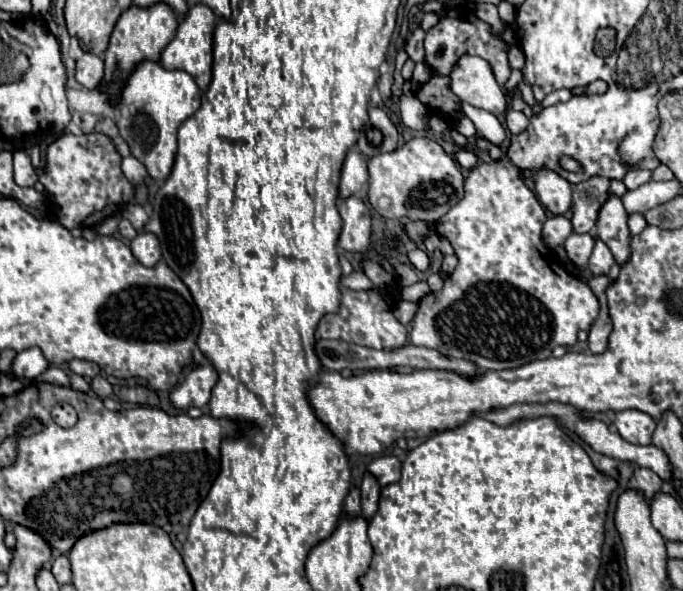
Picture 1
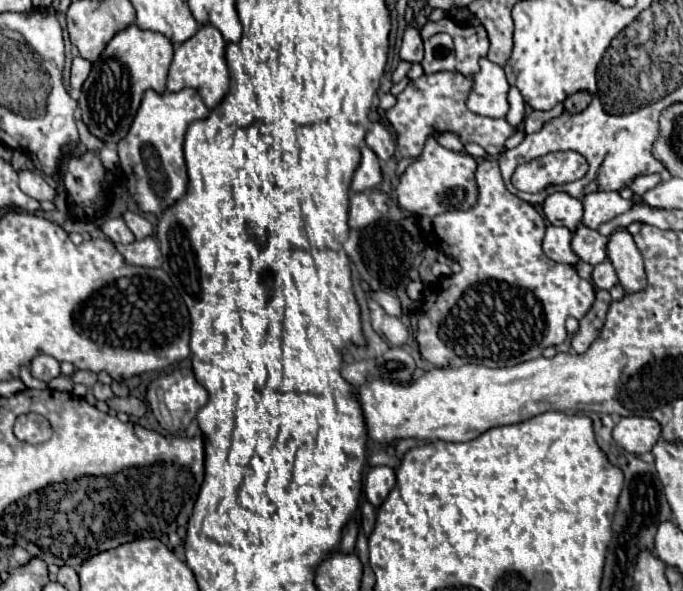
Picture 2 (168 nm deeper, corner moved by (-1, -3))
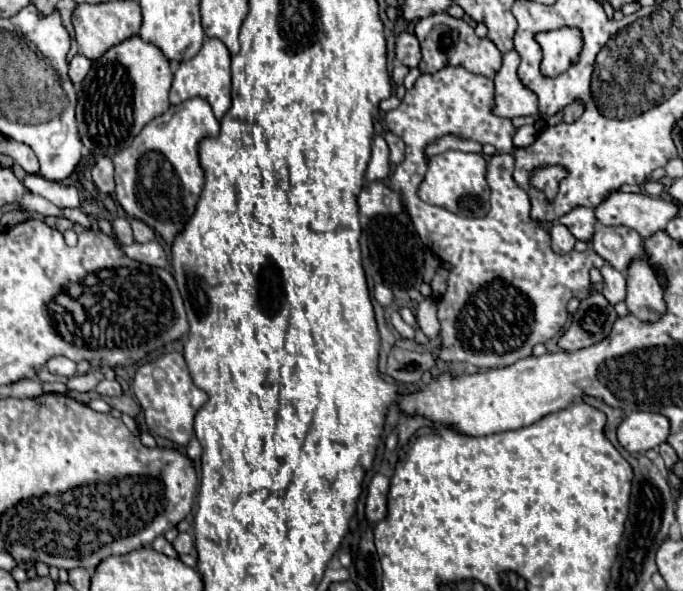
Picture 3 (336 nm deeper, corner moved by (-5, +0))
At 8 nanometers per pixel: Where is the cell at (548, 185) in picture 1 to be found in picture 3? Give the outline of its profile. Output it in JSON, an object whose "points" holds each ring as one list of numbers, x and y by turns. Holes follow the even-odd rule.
{"points":[[576,207,570,213,566,213,560,219,560,223,564,223,578,241,590,241,594,235,594,227,596,227,598,219,594,215,594,209]]}

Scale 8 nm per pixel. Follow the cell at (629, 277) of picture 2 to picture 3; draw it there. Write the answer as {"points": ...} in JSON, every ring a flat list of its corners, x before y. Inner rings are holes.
{"points":[[632,261,628,269,626,305,628,305,628,311,644,323,660,321,662,315,666,313,664,291,652,267,644,261]]}

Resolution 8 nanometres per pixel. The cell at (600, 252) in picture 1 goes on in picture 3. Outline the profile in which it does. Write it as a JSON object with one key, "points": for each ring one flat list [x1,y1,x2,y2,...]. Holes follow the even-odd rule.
{"points":[[604,265,600,269,600,273,604,277,602,293,608,299,608,303,616,305,616,303,624,301,626,299,626,277,620,271,616,271,612,265]]}

